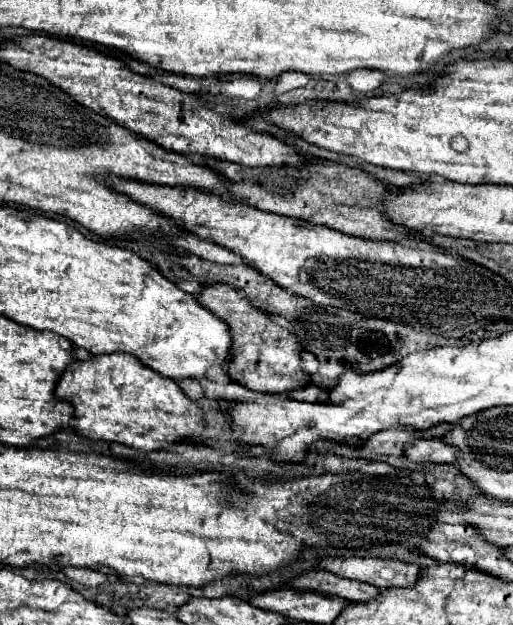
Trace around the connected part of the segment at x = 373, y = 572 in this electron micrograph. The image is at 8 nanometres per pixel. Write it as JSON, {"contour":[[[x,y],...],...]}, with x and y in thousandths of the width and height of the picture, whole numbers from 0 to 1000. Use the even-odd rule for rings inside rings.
{"contour":[[[632,893],[624,902],[632,912],[643,912],[663,925],[725,931],[741,944],[803,941],[815,931],[819,912],[811,902],[745,893]]]}

